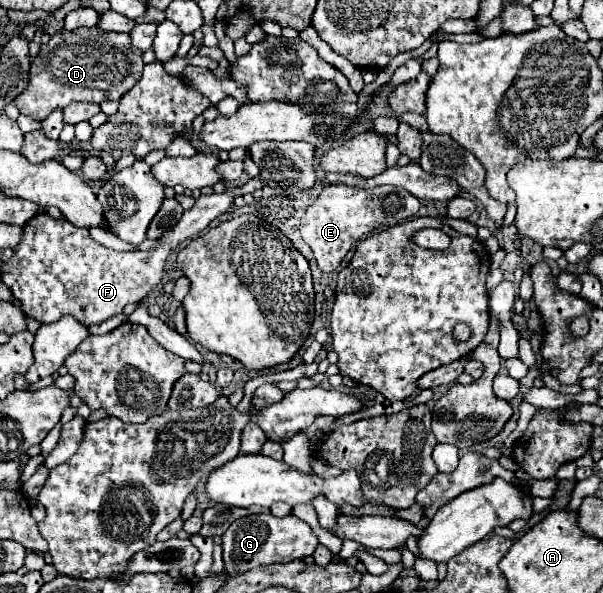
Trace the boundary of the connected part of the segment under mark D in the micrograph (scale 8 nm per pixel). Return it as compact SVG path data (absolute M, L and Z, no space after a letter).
M98 26L60 30L32 62L30 84L16 104L24 116L42 122L50 112L62 110L72 102L102 104L104 100L120 100L142 78L142 68L142 50L132 46L128 34L98 32Z

